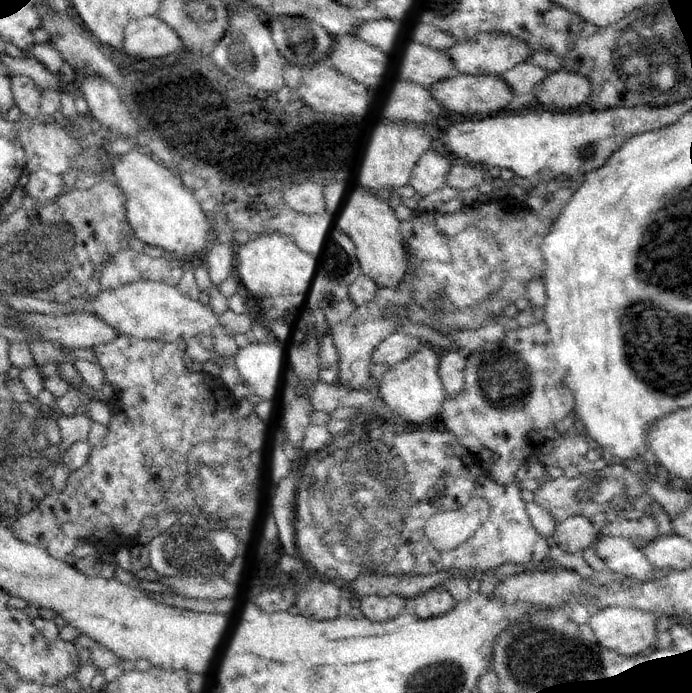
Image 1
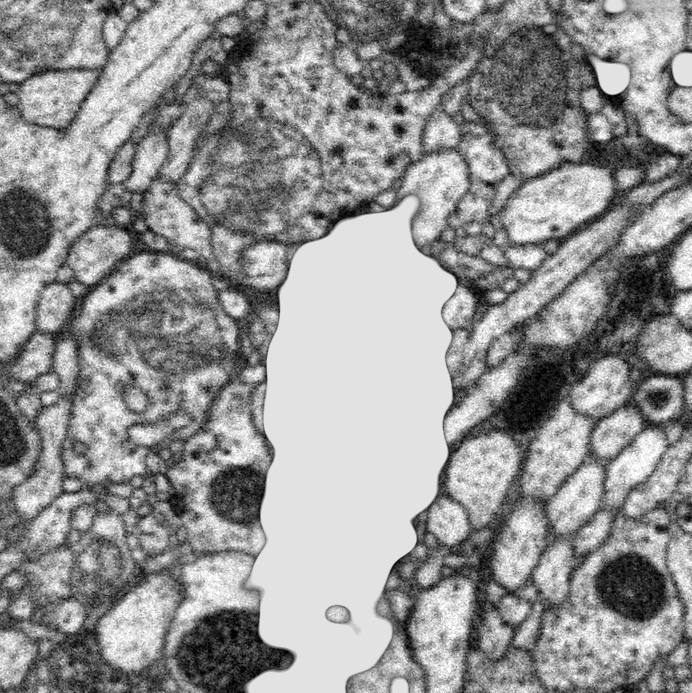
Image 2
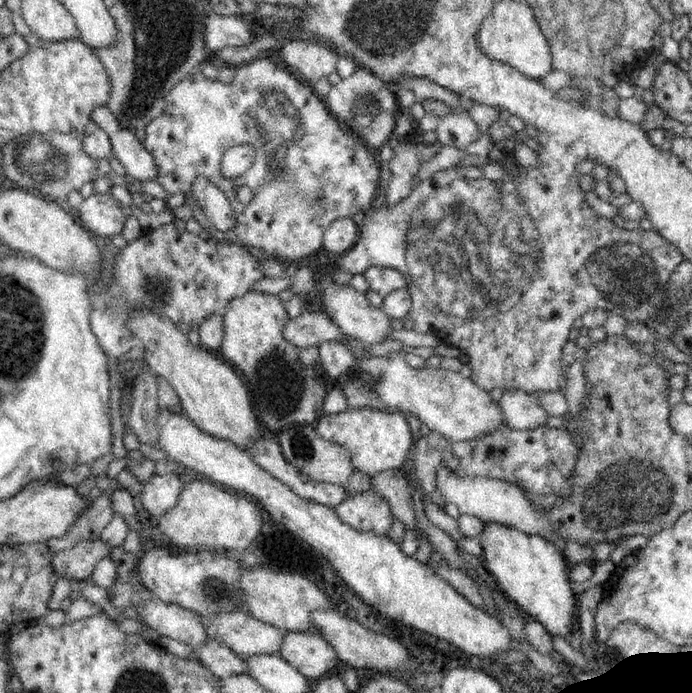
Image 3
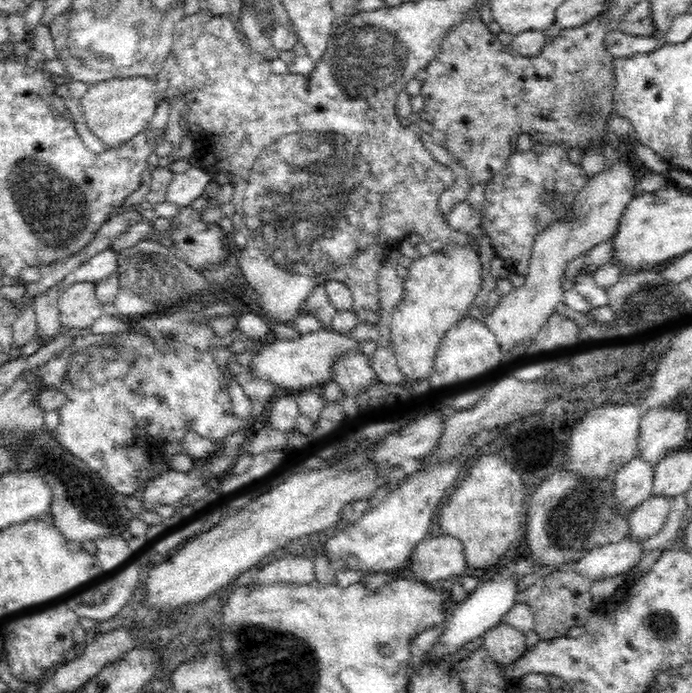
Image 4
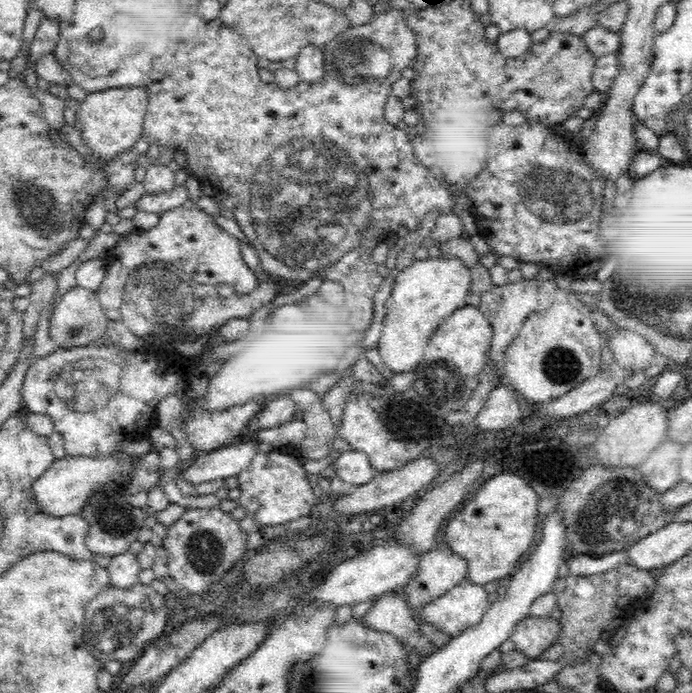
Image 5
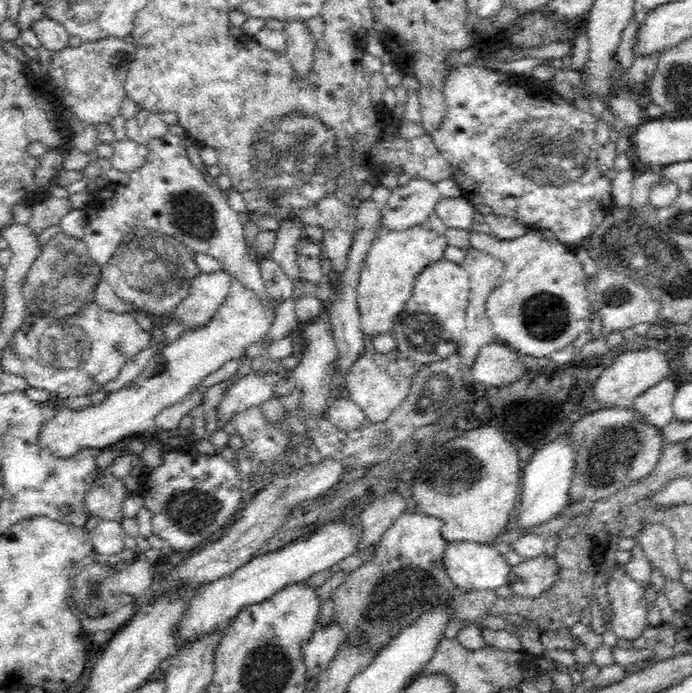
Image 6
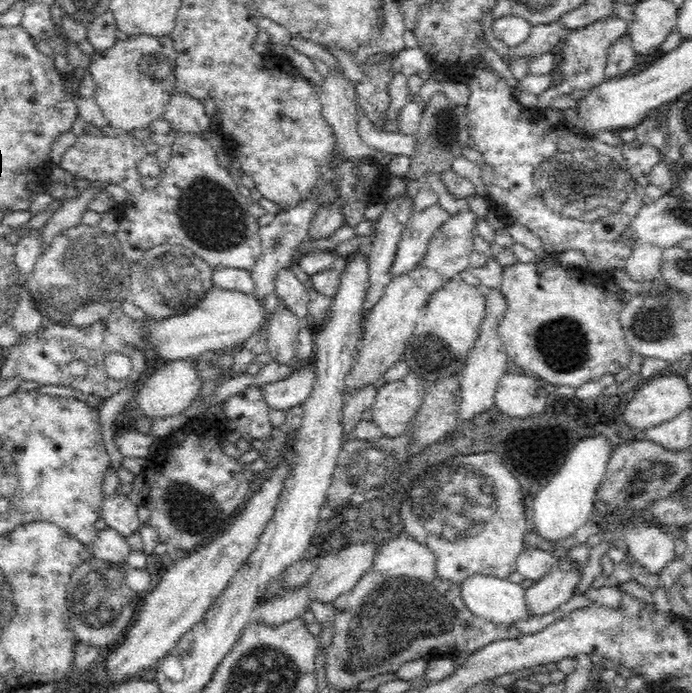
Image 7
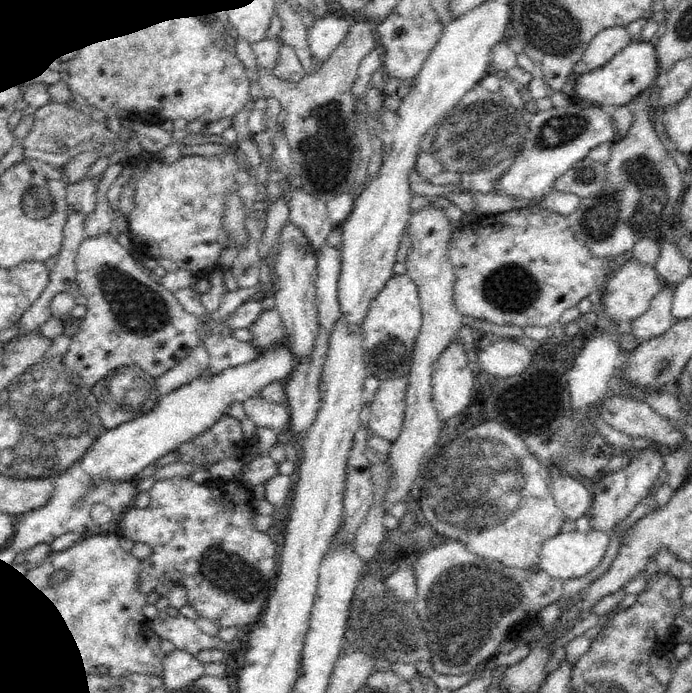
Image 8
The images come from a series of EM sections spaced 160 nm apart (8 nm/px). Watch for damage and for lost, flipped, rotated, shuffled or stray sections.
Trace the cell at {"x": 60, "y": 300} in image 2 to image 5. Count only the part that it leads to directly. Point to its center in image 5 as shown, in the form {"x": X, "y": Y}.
{"x": 78, "y": 319}

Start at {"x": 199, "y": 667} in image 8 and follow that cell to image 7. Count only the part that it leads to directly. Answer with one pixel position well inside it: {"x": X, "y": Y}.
{"x": 109, "y": 546}

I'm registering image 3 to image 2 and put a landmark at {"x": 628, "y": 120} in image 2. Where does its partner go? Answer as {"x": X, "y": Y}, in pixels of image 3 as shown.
{"x": 596, "y": 603}

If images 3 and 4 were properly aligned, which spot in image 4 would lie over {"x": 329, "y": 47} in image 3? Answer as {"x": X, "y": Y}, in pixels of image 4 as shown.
{"x": 79, "y": 287}

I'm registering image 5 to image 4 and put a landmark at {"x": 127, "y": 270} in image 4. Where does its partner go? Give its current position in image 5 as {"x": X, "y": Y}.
{"x": 129, "y": 278}

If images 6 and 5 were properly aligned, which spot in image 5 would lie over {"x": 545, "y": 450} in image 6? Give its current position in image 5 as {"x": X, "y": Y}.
{"x": 557, "y": 499}

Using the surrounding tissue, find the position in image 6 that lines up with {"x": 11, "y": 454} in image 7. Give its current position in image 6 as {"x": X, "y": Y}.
{"x": 1, "y": 460}

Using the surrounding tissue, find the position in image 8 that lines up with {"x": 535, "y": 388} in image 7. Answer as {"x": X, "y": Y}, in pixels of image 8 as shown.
{"x": 507, "y": 342}

